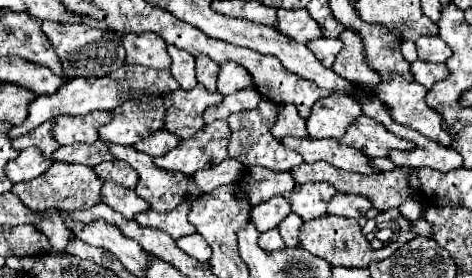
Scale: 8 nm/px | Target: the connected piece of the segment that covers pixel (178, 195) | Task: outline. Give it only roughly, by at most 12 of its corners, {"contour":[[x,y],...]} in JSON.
{"contour":[[109,145],[139,173],[135,193],[151,209],[189,207],[201,195],[193,177],[163,171],[153,157]]}

